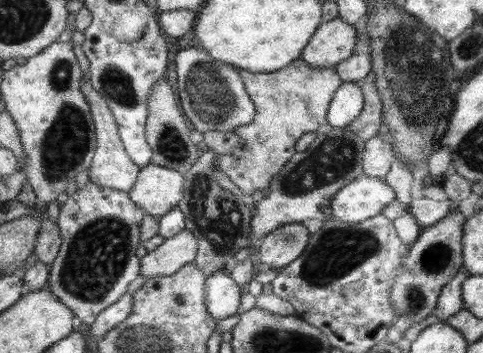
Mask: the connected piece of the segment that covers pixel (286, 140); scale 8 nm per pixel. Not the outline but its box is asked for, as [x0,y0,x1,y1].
[217,58,342,199]

